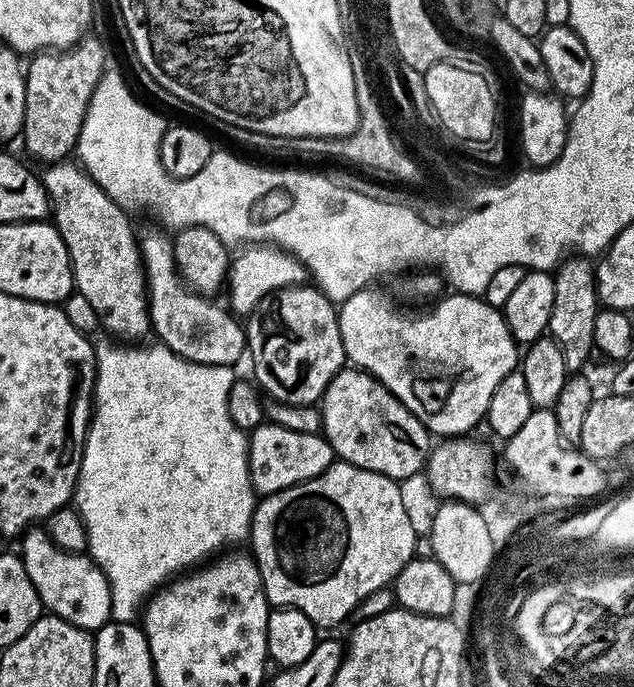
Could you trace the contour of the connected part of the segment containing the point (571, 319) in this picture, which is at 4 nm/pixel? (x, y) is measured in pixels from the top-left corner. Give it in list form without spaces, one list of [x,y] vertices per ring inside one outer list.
[[[572,254],[555,269],[554,272],[554,306],[550,306],[550,322],[547,335],[561,348],[562,357],[569,373],[579,373],[587,362],[588,355],[594,352],[594,318],[601,310],[601,302],[596,293],[596,269],[593,261],[583,254]]]

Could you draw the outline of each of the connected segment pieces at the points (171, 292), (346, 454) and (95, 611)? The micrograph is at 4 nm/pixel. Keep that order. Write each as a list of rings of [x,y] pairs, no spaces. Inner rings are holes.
[[[152,226],[139,233],[140,254],[144,257],[144,274],[148,282],[148,313],[152,318],[155,339],[172,353],[195,364],[226,365],[235,363],[247,351],[246,328],[240,324],[227,307],[215,304],[209,298],[193,290],[183,279],[176,266],[173,237],[163,227]]]
[[[345,366],[326,386],[318,407],[324,423],[322,435],[343,463],[382,474],[397,482],[425,471],[433,437],[424,423],[382,382],[360,368]]]
[[[40,526],[29,528],[23,533],[23,540],[24,545],[18,548],[18,552],[26,566],[26,574],[30,574],[30,582],[34,582],[34,590],[38,590],[41,605],[51,615],[90,633],[112,620],[112,588],[106,574],[91,556],[62,550]]]

